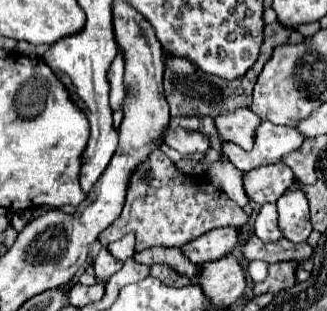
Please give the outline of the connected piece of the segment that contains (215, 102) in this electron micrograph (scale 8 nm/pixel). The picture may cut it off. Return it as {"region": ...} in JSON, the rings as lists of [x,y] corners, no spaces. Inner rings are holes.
{"region":[[[277,22],[267,24],[263,30],[263,44],[261,52],[257,56],[257,64],[249,68],[247,76],[241,76],[237,80],[221,80],[219,76],[209,76],[205,72],[199,72],[199,68],[183,58],[169,58],[165,62],[165,98],[171,106],[171,116],[211,116],[217,118],[225,112],[235,112],[237,108],[249,108],[253,102],[253,86],[255,78],[261,72],[263,64],[271,58],[273,46],[277,46]]]}

